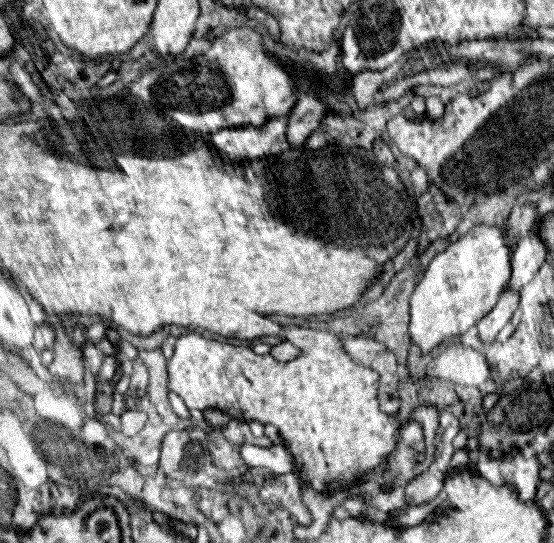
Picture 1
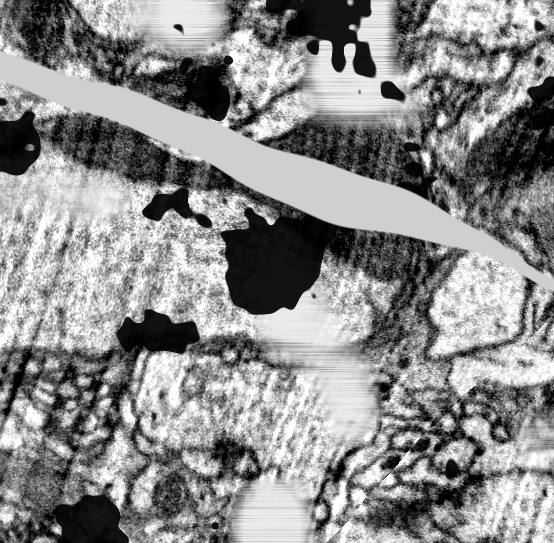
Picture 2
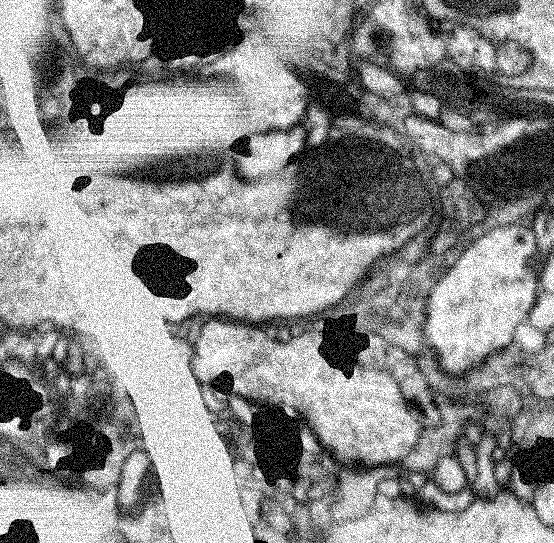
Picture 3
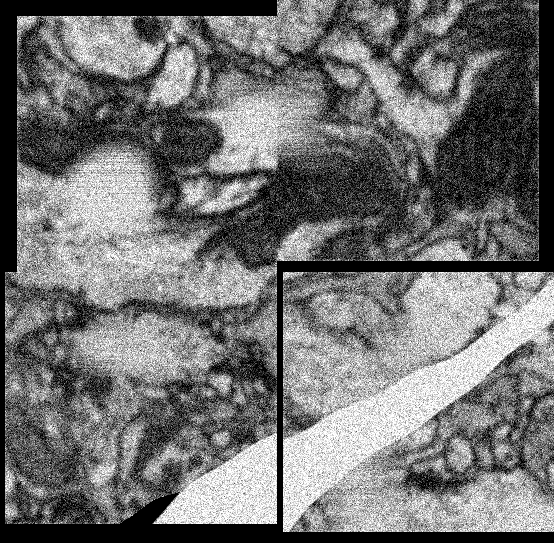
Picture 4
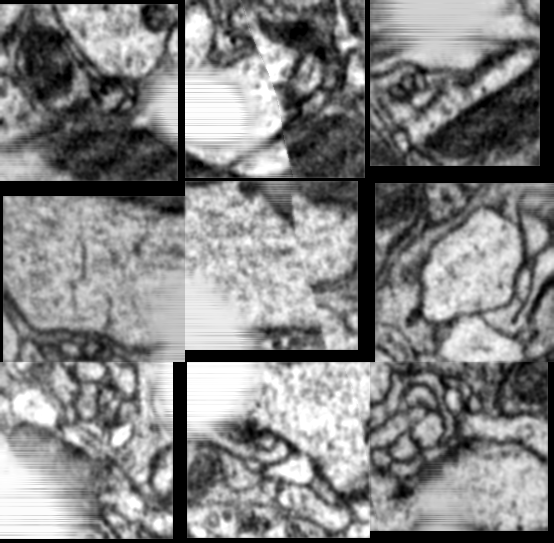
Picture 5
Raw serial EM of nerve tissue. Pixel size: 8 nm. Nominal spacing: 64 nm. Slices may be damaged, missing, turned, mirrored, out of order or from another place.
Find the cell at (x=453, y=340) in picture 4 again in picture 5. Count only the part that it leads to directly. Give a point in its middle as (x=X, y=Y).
(x=473, y=269)

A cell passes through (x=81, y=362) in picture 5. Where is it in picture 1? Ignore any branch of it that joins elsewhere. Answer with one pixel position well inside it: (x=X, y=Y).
(x=108, y=370)

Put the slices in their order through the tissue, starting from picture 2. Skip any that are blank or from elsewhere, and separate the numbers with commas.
2, 5, 1, 3, 4

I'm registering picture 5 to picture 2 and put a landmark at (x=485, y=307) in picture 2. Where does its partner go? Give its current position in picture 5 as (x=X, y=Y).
(x=485, y=269)

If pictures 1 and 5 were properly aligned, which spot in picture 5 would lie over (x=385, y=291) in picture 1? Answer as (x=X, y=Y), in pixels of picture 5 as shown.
(x=386, y=275)

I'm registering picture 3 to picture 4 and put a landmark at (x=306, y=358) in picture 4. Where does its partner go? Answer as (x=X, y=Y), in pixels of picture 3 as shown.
(x=338, y=402)

